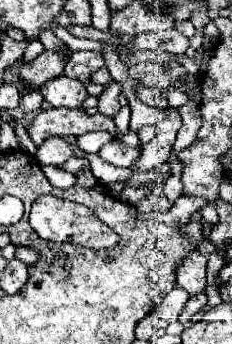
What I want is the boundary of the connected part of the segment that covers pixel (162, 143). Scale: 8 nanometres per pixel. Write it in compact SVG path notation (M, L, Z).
M169 107L167 117L163 119L163 123L159 123L159 131L157 131L155 139L141 147L141 155L131 165L131 169L133 171L151 171L159 163L167 161L179 127L181 127L181 115L179 115L179 111L175 107Z

